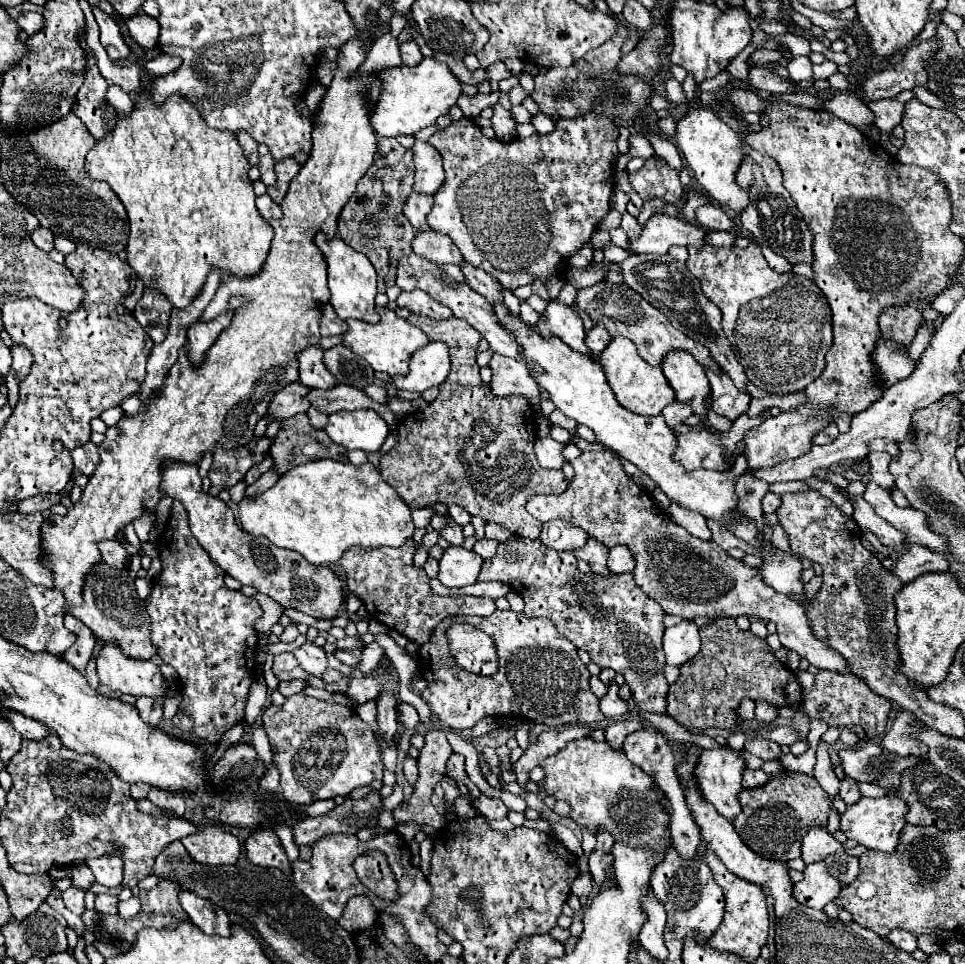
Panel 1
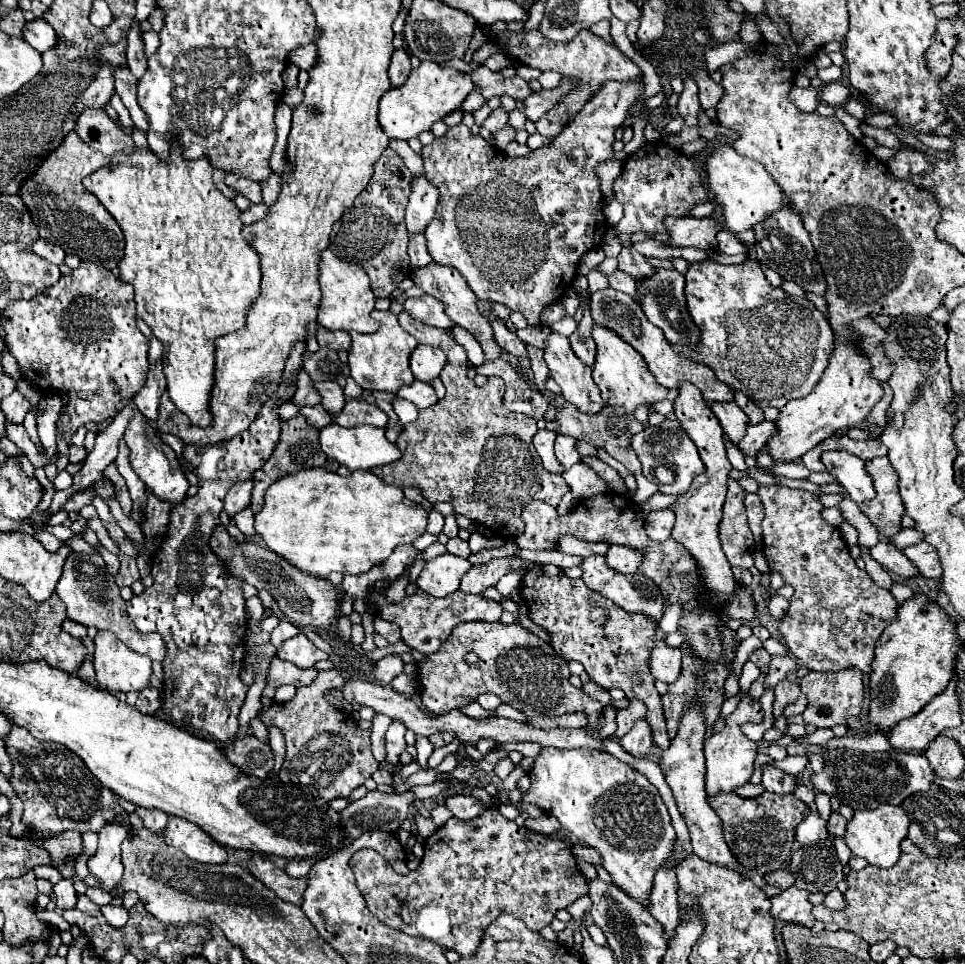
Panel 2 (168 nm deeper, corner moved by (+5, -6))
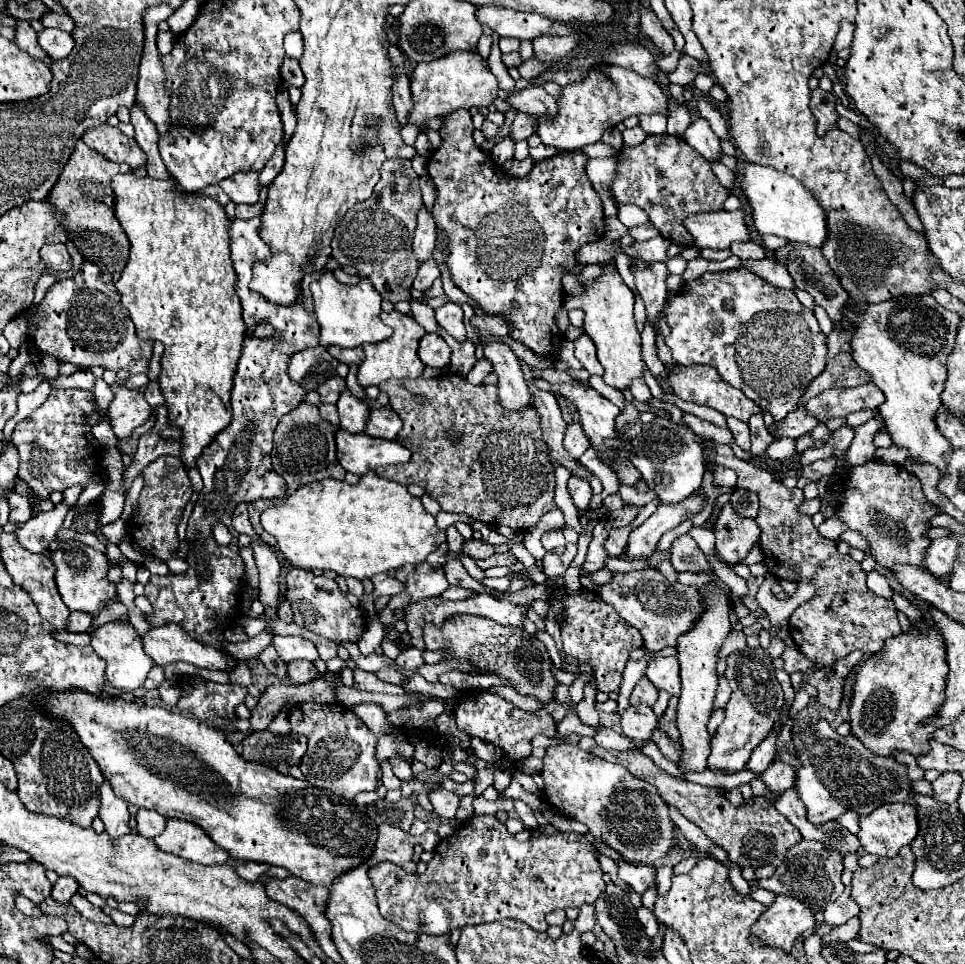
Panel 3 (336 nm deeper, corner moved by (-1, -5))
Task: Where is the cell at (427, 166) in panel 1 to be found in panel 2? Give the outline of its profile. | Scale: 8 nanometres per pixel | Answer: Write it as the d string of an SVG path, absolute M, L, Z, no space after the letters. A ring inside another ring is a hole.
M414 178L410 202L406 206L406 230L410 238L418 232L424 232L424 228L434 218L436 206L438 206L436 186L432 186L426 178Z

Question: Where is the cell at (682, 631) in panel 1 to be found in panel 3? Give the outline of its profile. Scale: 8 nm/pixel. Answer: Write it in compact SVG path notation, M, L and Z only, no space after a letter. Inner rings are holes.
M656 657L648 663L646 677L656 689L664 689L670 695L680 695L680 675L676 657Z

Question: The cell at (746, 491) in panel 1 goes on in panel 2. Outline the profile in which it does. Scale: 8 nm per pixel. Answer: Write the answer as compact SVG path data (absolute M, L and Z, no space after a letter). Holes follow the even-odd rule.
M730 480L724 502L724 518L720 522L720 542L730 566L750 568L754 566L754 538L748 528L744 496L746 492L738 486L738 482Z

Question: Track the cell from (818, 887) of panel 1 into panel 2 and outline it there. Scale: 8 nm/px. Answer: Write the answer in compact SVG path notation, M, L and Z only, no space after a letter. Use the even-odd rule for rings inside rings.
M790 886L788 890L780 892L778 896L770 898L772 908L770 916L784 924L802 924L806 928L812 928L816 918L812 916L812 904L808 902L808 892L798 890L796 886Z

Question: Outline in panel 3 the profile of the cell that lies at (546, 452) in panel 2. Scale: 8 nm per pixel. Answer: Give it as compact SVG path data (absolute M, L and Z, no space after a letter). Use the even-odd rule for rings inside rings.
M570 477L570 479L568 479L568 491L570 491L572 499L574 499L574 505L576 505L578 509L586 511L586 509L588 509L588 503L590 503L590 499L592 499L592 495L594 495L590 483L588 483L586 479Z

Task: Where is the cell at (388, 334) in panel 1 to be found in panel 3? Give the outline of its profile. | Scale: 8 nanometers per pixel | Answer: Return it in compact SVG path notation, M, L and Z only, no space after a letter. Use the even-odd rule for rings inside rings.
M382 311L380 313L380 319L384 321L384 324L388 327L392 327L392 337L380 341L380 343L370 343L370 345L362 345L364 347L364 361L360 363L358 367L358 383L362 387L368 387L368 385L380 385L392 377L396 379L416 379L422 375L422 369L424 365L418 361L418 343L420 339L424 337L424 327L420 327L412 315L404 315L404 313L398 313L398 311L392 311L390 313Z

